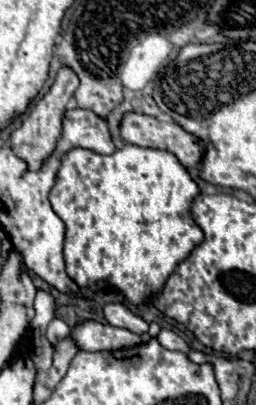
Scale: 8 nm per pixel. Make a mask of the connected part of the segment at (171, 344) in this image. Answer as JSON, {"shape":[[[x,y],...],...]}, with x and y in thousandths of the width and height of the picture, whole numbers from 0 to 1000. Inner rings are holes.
{"shape":[[[633,812],[633,822],[625,822],[609,837],[625,842],[625,852],[633,852],[633,857],[648,857],[648,862],[664,862],[664,867],[711,867],[711,872],[727,872],[727,867],[734,867],[727,842],[719,842],[719,837],[703,837],[680,817]]]}

